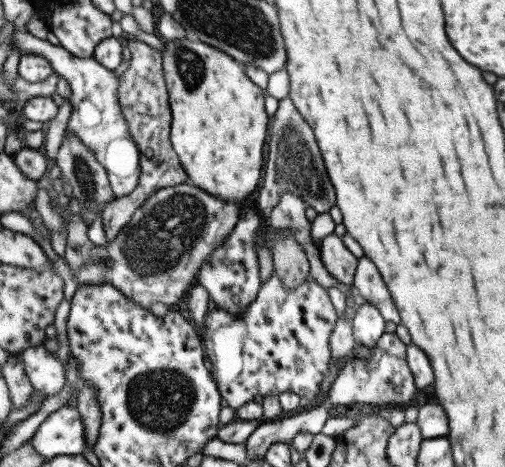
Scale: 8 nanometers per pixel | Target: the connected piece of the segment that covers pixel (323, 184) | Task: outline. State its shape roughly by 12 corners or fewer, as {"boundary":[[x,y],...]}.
{"boundary":[[289,97],[262,145],[263,218],[283,192],[317,214],[335,192],[315,141]]}

